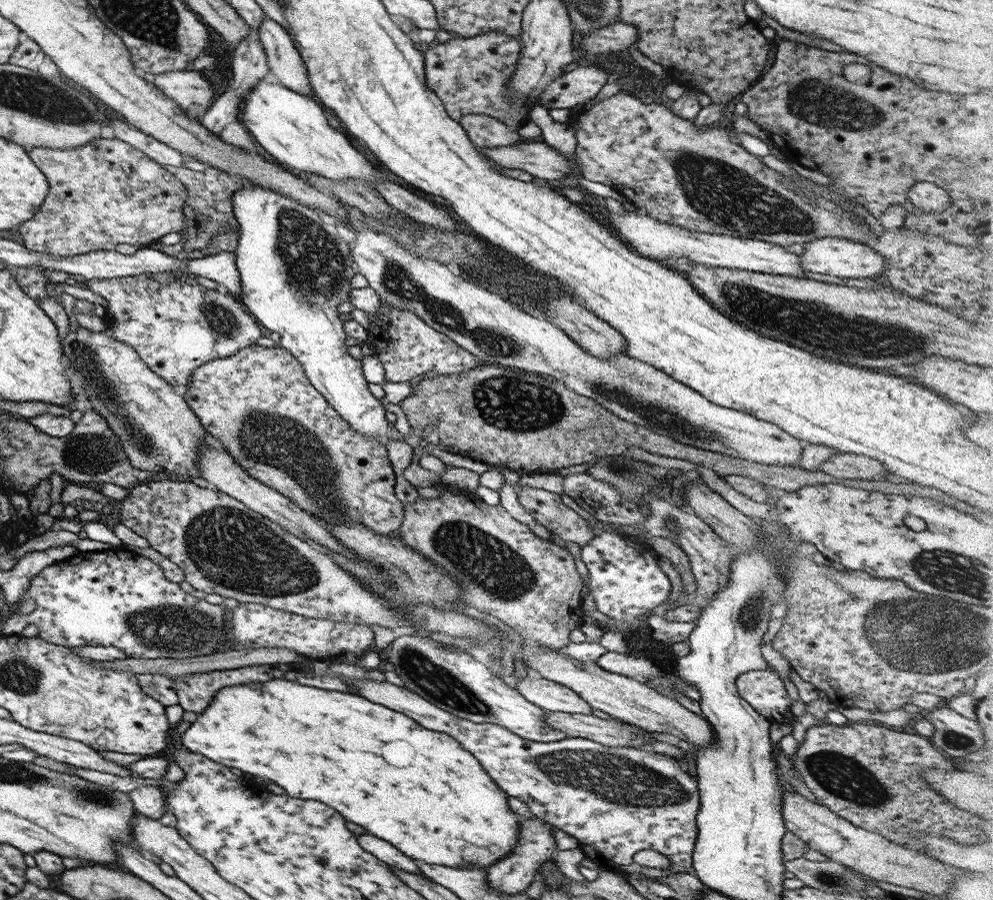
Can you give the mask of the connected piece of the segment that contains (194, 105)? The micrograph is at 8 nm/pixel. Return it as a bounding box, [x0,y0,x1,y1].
[153,71,213,119]

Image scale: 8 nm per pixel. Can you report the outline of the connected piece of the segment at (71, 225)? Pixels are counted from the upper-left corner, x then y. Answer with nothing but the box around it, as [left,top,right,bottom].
[17,135,187,258]

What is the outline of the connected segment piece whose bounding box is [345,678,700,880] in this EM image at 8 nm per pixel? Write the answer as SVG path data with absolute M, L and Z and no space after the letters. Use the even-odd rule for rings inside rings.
M345 678L345 683L351 683L353 685L353 689L355 689L355 695L359 697L365 698L365 700L379 704L380 706L385 706L385 708L389 708L389 710L397 711L398 713L404 714L409 718L412 718L421 728L425 728L426 730L431 730L437 733L444 733L449 735L449 737L453 738L458 742L458 745L472 754L475 757L475 760L479 763L482 770L484 770L491 780L505 793L507 796L515 796L515 798L519 799L519 801L525 803L529 812L533 816L539 817L539 819L545 821L549 825L557 827L559 830L574 836L578 840L578 844L580 849L583 851L585 857L592 860L598 868L603 868L603 870L607 870L609 872L613 872L617 874L617 876L624 876L626 874L631 873L639 873L643 876L654 878L654 879L665 879L667 876L673 873L680 872L691 872L692 870L692 850L694 847L694 840L697 836L696 826L695 826L695 816L697 816L697 812L699 810L699 799L698 799L698 790L696 785L696 779L693 779L691 775L683 771L680 767L680 763L676 761L674 758L669 756L665 756L663 754L657 754L656 752L651 751L649 746L646 748L609 748L609 746L603 746L597 742L589 741L585 738L570 738L567 737L565 739L557 740L557 742L533 742L527 741L523 738L517 737L517 735L513 733L509 733L507 729L502 728L502 726L492 725L489 723L481 723L475 724L474 722L465 720L463 718L459 718L457 716L453 716L453 714L449 714L444 710L436 708L433 704L426 702L423 698L417 696L410 690L405 688L399 688L399 686L393 686L393 684L389 684L389 682L371 682L371 680L351 680L351 678ZM639 850L654 850L659 854L662 854L667 858L670 862L670 867L668 869L658 869L658 868L649 868L646 866L641 866L635 864L633 855Z

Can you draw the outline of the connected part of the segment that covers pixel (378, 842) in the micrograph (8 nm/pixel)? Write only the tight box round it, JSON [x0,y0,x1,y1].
[355,833,424,874]

